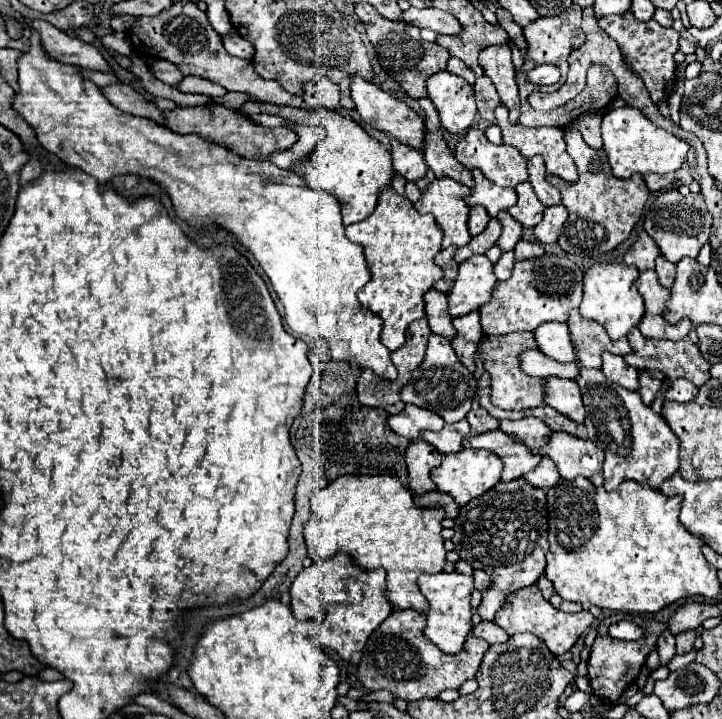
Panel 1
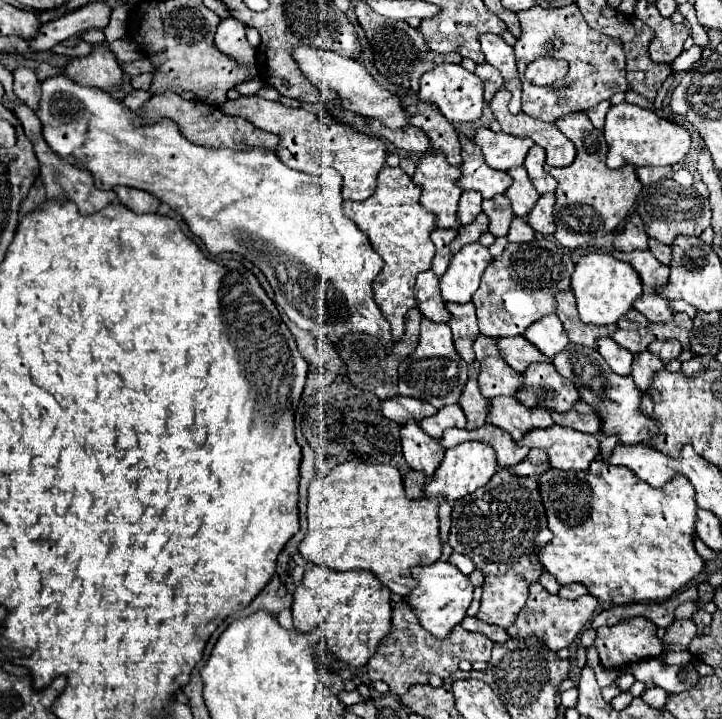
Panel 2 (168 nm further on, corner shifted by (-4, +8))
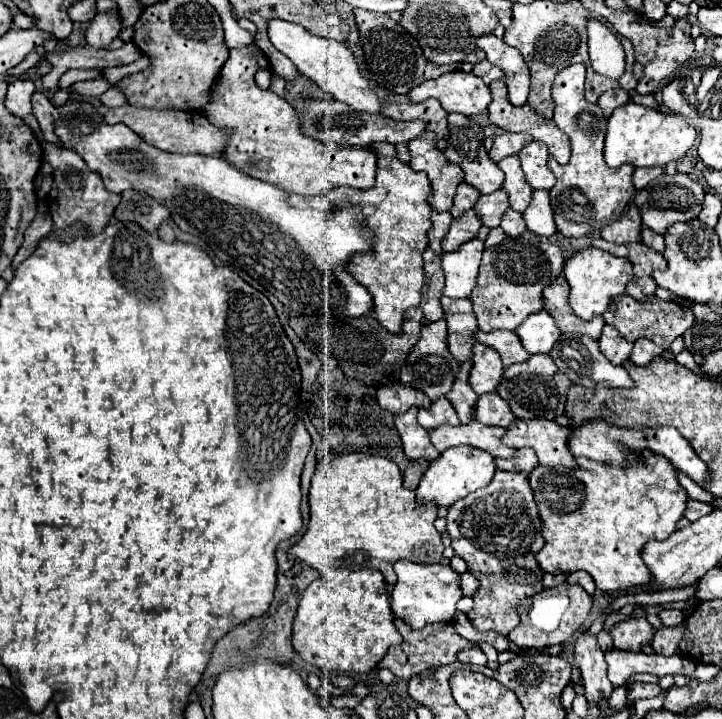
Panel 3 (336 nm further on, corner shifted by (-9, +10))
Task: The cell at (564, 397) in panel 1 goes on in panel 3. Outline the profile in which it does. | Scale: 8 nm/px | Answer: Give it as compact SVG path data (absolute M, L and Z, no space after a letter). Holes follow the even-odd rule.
M534 354L528 362L512 364L504 372L504 380L498 386L498 394L510 404L512 412L518 418L532 420L532 418L546 418L554 420L556 416L564 414L566 406L566 392L572 386L570 378L560 372L554 364L554 360L548 354Z

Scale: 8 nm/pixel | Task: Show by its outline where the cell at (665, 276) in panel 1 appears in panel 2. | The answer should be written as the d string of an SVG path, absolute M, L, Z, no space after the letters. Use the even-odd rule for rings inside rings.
M649 240L649 252L661 262L661 264L669 264L671 262L671 250L667 244L661 244L657 240Z

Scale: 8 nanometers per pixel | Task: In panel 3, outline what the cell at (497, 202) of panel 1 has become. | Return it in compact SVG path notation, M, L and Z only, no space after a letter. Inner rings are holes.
M448 114L448 122L450 122L450 136L448 136L448 148L444 154L450 162L454 162L462 168L464 182L478 188L482 194L490 194L490 192L500 190L502 182L504 182L504 172L500 172L500 168L488 158L488 152L484 148L482 126L476 120L466 118L462 114Z

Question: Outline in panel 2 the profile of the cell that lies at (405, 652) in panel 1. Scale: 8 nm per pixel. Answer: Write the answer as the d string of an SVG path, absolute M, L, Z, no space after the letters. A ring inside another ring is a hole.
M399 600L393 604L393 626L391 632L379 642L379 648L375 656L367 662L369 678L371 680L383 680L389 684L389 688L395 694L405 694L413 684L427 684L427 678L431 674L437 674L441 678L449 678L461 660L491 660L491 648L493 642L479 634L479 632L467 632L461 626L455 626L447 638L435 638L427 634L421 626L419 620L415 618L413 610L405 604L405 600Z

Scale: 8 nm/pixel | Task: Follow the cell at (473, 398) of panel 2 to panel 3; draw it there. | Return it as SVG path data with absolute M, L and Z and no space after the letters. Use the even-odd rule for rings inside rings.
M466 360L462 362L462 370L458 372L456 380L454 380L454 386L452 390L446 394L446 398L452 402L452 406L456 408L462 424L470 424L472 420L476 420L476 400L478 400L478 394L472 392L470 384L468 384L468 376L470 376L470 370L472 370L472 362Z

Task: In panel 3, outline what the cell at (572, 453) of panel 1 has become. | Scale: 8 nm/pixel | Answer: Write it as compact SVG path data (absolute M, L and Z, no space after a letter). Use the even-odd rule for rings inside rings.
M516 420L504 436L504 444L510 448L530 446L536 450L540 464L576 468L576 458L568 452L570 428L558 426L554 420Z

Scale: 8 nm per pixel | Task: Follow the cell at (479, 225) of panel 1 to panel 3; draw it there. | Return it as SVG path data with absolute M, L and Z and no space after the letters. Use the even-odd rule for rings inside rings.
M460 184L456 196L454 196L454 206L450 210L450 214L456 218L456 216L462 216L466 210L474 208L476 200L478 200L480 192L476 188L472 188L470 184Z

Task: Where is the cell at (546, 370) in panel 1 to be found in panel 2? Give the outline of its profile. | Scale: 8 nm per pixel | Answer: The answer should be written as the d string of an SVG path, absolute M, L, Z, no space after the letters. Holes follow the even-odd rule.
M513 336L513 338L497 338L497 348L505 362L517 370L523 372L531 362L551 362L549 358L543 358L543 354L535 352L533 346L523 338L523 336Z

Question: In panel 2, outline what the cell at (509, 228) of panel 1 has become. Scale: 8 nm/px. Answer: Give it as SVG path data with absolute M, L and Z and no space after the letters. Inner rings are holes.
M495 196L491 200L483 200L483 212L489 216L489 232L493 236L507 236L513 210L511 202L507 202L507 196Z

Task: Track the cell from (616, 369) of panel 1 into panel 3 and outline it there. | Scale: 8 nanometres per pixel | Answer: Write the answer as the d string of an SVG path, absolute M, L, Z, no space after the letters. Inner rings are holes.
M604 326L598 344L600 344L600 352L602 352L612 364L624 366L624 362L630 360L632 344L630 344L628 340L624 340L612 326Z

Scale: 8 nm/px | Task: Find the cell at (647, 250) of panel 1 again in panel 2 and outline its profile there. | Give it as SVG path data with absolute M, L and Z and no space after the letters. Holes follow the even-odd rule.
M637 214L629 216L625 220L625 226L621 232L615 234L615 240L613 240L613 246L617 250L623 250L623 252L633 252L633 250L649 250L647 246L647 234L645 234L645 228L643 228L643 222Z

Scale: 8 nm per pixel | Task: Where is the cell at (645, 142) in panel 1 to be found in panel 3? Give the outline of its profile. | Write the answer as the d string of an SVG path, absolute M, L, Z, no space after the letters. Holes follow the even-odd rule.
M628 102L616 108L608 118L604 158L612 168L626 162L632 166L666 166L668 162L680 160L694 146L694 142L696 130L684 118Z

